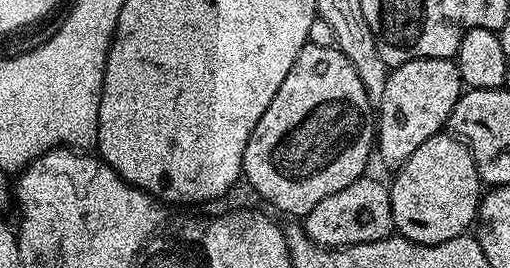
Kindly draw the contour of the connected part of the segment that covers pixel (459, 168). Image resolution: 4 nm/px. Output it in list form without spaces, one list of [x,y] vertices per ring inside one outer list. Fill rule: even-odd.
[[[447,131],[433,134],[404,165],[400,165],[394,174],[395,182],[390,182],[391,206],[393,207],[394,232],[400,237],[422,245],[445,243],[449,239],[457,239],[468,232],[467,229],[476,224],[481,200],[481,182],[475,166],[473,155],[466,143]]]

